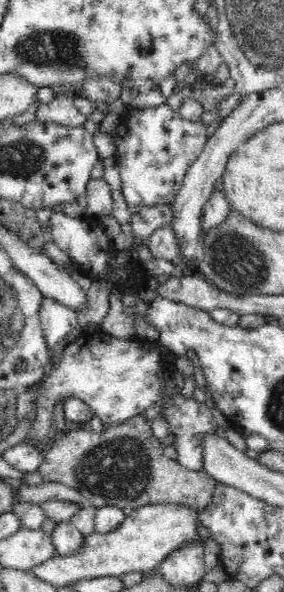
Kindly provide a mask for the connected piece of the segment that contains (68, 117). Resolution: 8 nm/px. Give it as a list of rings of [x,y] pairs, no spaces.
[[[57,92],[56,97],[50,103],[40,102],[36,108],[35,121],[54,122],[68,127],[83,126],[87,119],[75,108],[74,97],[64,96]]]

